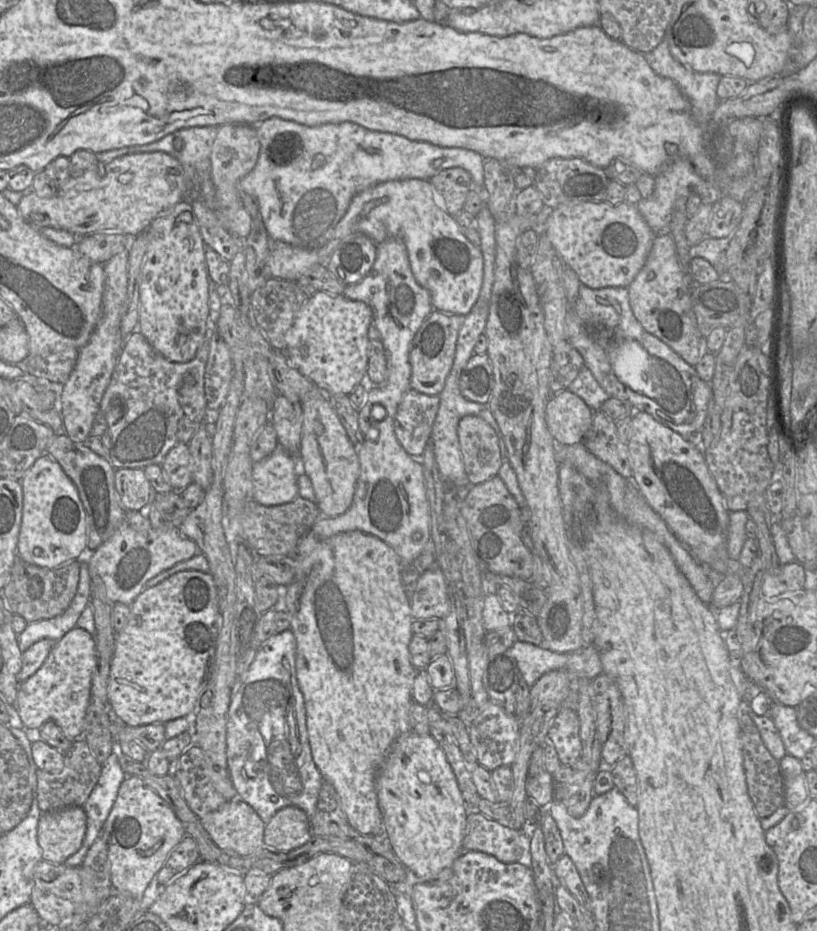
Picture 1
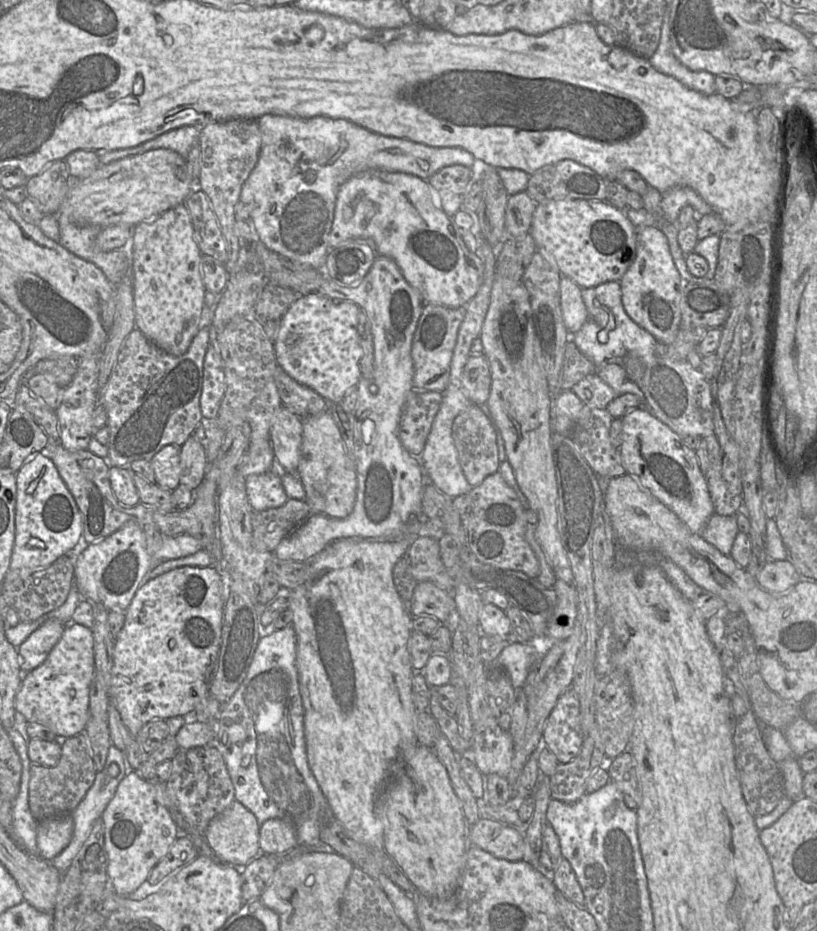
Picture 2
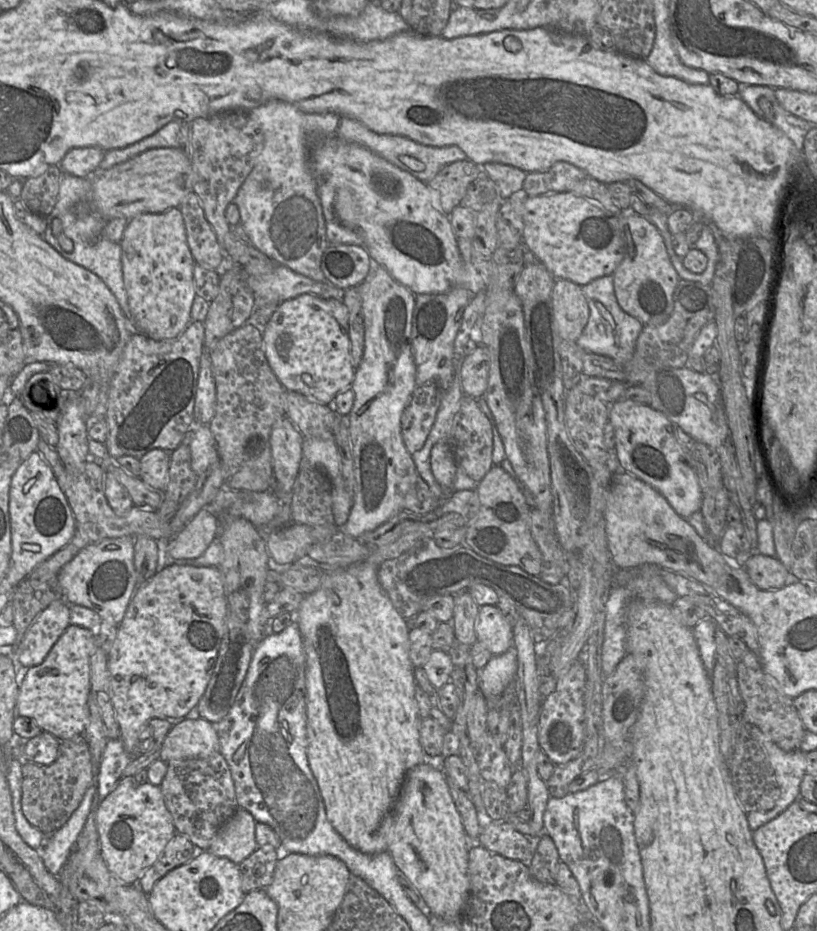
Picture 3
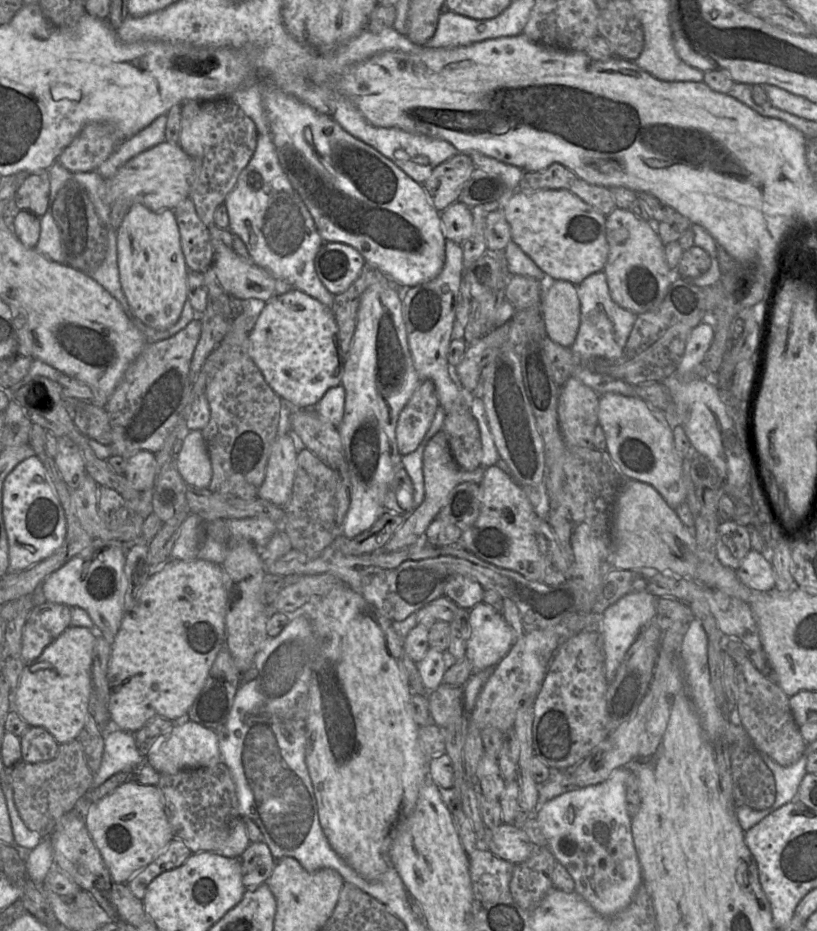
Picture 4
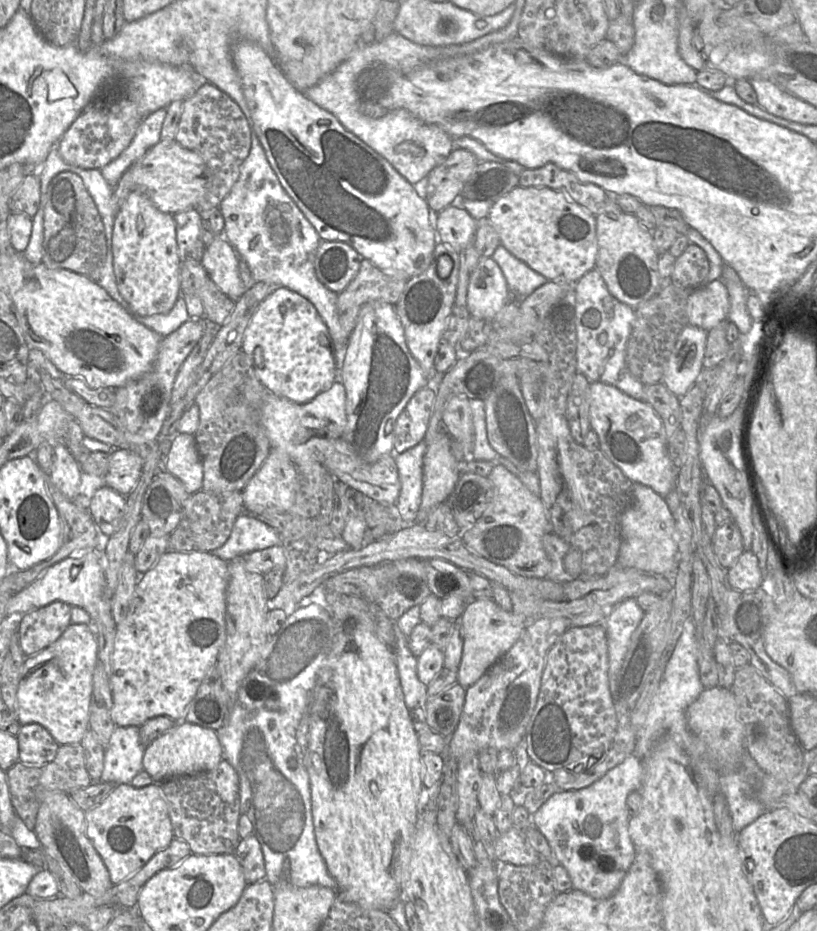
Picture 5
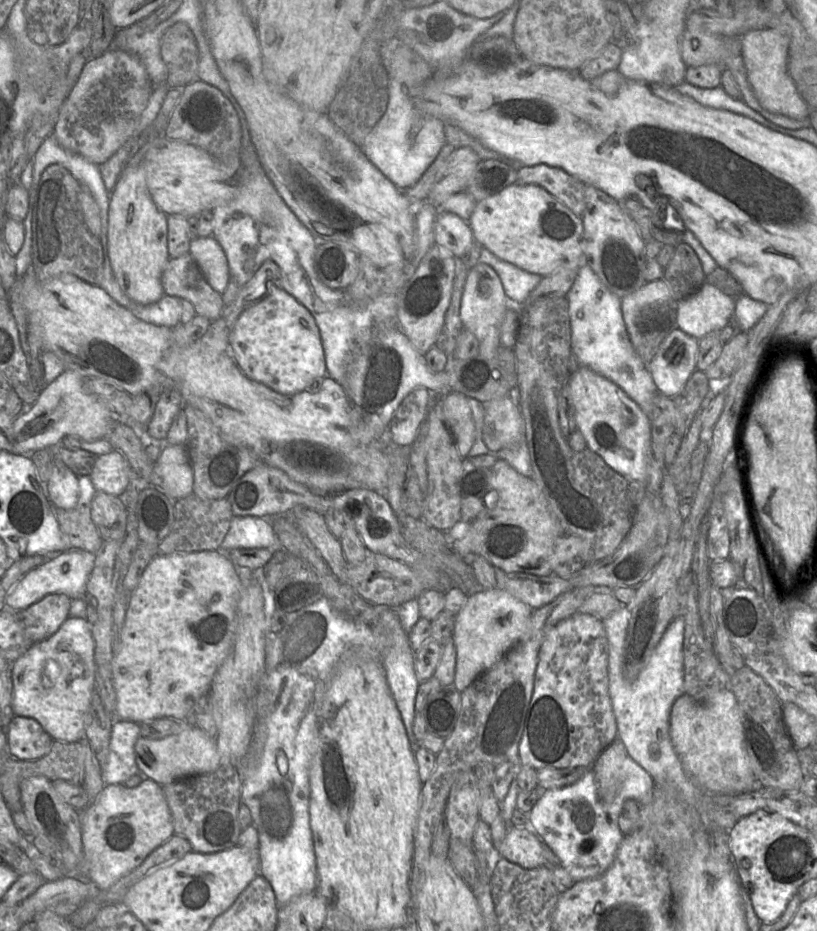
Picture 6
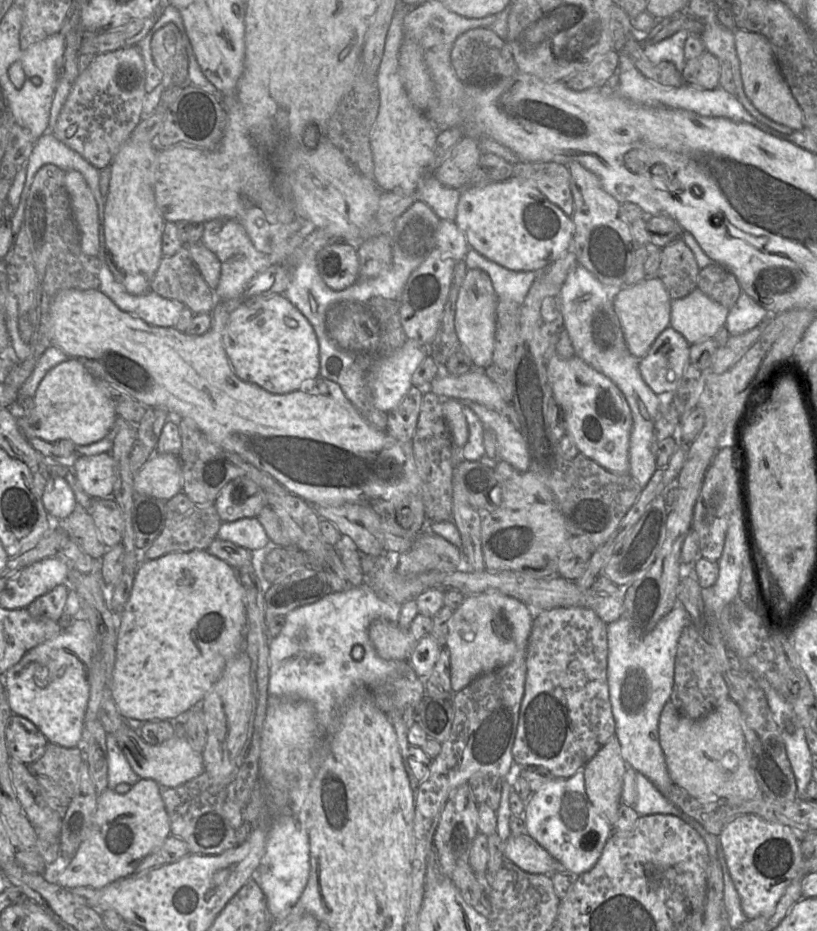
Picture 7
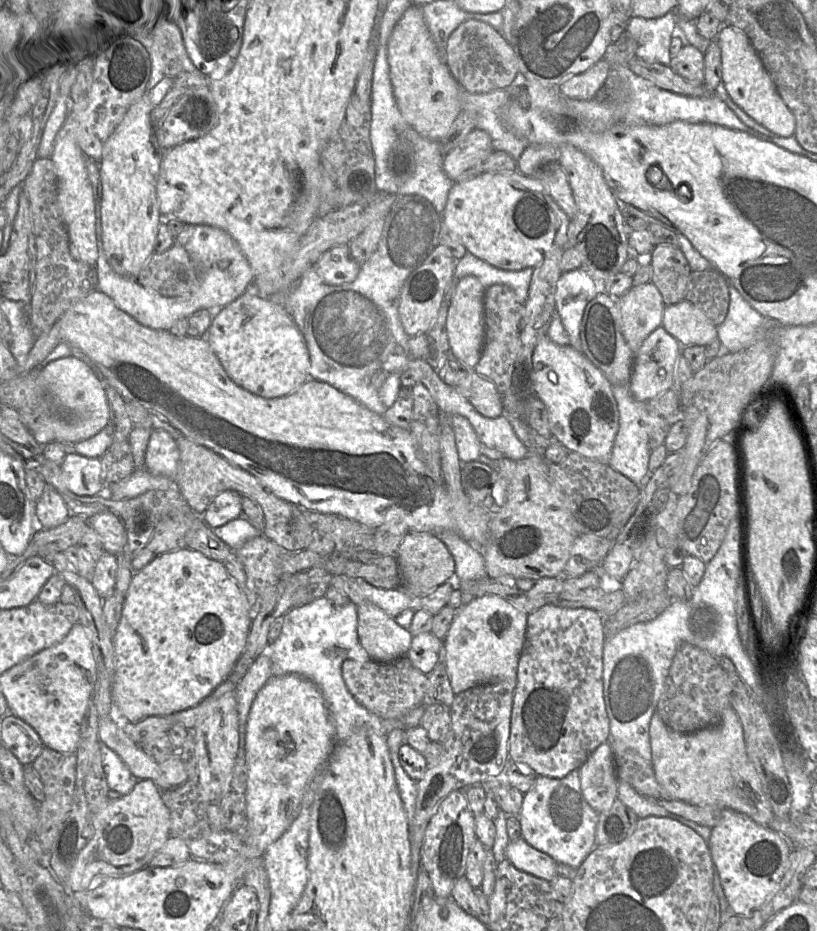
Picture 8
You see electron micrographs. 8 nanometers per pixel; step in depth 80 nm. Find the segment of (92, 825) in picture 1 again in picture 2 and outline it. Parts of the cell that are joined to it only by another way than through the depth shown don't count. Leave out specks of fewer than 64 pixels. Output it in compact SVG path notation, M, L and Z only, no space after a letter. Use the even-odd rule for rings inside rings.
M111 744L103 769L100 772L97 772L93 785L88 790L79 805L72 812L74 831L70 843L62 850L60 854L51 860L51 863L58 871L62 873L70 866L73 858L89 836L94 821L101 818L107 805L115 795L120 781L125 775L126 765L124 762L123 751L118 749L114 744Z

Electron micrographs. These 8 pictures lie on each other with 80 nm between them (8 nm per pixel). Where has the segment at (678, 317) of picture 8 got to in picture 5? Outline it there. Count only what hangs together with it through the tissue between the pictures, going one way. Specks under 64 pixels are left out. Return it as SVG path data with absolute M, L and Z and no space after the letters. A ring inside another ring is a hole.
M721 279L700 286L687 300L688 325L710 331L727 321L729 294Z

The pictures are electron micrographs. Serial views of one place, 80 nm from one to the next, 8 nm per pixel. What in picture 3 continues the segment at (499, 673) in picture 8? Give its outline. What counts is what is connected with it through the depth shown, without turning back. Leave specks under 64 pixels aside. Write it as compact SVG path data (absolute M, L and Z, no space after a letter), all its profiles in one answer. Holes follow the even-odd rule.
M496 605L480 607L475 631L477 642L493 656L503 654L513 646L512 626Z

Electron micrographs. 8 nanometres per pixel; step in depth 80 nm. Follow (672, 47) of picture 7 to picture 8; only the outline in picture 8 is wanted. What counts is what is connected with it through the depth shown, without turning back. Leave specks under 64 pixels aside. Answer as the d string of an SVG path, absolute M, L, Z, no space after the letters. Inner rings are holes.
M675 11L655 19L631 17L625 33L637 42L635 57L647 63L668 66L672 59L669 49L675 26L677 26Z

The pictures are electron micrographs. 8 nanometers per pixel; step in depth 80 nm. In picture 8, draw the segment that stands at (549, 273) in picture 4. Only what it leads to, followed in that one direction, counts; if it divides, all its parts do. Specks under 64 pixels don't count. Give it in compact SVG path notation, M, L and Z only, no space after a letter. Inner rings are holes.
M519 171L483 172L454 182L441 218L443 231L463 244L467 252L502 270L535 268L548 251L569 244L570 219L538 179Z

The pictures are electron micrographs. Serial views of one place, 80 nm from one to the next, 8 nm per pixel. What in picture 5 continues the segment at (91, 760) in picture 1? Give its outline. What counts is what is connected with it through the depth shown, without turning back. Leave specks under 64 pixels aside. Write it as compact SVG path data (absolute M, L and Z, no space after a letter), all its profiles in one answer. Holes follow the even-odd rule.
M80 743L59 745L54 760L41 766L18 761L6 771L6 776L14 812L30 830L34 830L40 804L49 792L63 791L68 794L92 784L85 767L84 751Z

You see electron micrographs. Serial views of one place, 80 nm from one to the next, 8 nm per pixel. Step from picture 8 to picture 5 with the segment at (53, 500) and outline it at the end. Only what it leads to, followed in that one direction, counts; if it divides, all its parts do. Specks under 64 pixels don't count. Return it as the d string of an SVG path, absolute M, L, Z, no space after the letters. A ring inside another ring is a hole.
M65 442L54 446L54 461L50 478L54 486L68 499L79 492L82 470Z

